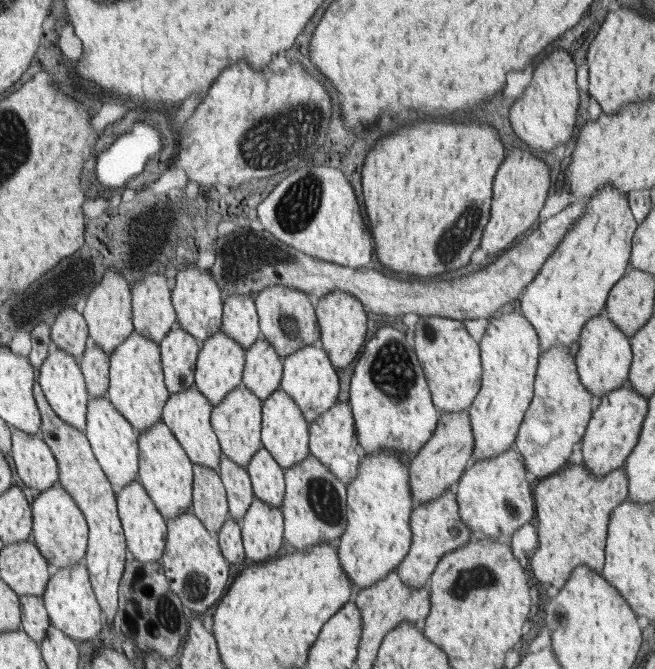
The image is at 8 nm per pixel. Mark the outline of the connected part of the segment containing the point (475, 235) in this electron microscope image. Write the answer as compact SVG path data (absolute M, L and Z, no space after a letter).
M470 118L470 120L462 120L462 122L416 122L416 124L408 124L402 126L398 130L394 130L392 134L380 138L374 148L368 152L364 166L362 166L362 192L364 197L364 208L370 220L372 227L372 234L376 239L376 254L379 261L394 272L408 274L409 278L431 278L431 276L438 276L447 270L454 270L465 266L472 256L472 252L478 248L480 244L480 236L483 236L482 230L491 218L490 216L490 202L492 198L492 180L503 161L506 160L506 149L502 146L500 135L494 126L490 123L482 122L480 119Z

